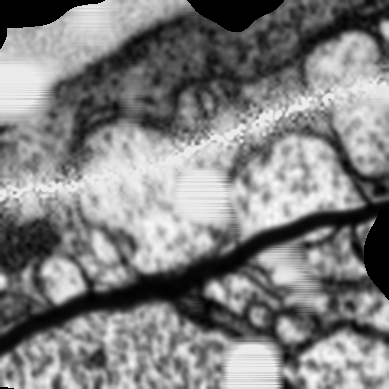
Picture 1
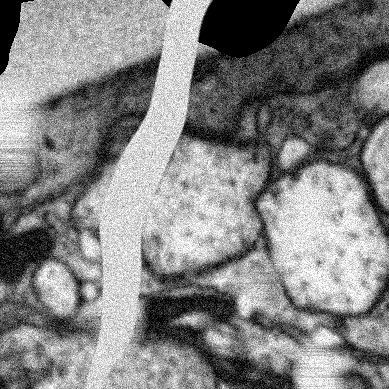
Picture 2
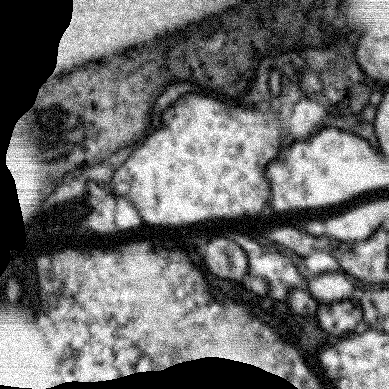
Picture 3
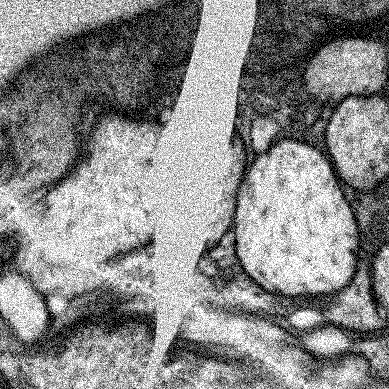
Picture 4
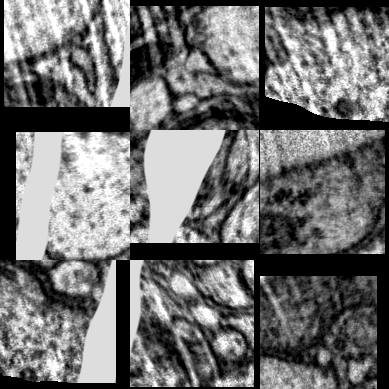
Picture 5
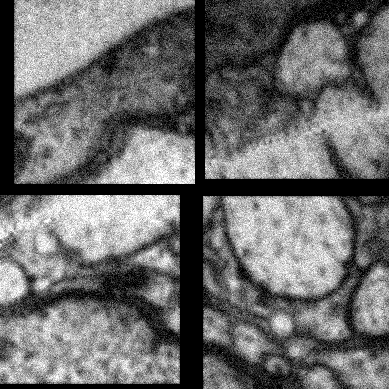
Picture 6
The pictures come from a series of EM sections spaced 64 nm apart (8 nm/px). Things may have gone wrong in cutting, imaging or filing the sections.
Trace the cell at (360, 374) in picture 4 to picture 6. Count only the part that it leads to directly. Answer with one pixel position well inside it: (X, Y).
(323, 383)

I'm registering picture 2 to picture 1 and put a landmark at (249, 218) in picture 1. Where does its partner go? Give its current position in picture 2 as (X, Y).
(278, 229)

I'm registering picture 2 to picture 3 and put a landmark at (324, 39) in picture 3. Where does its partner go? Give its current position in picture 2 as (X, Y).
(315, 83)

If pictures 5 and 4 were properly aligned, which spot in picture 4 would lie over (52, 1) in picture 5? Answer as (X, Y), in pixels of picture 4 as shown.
(135, 196)

